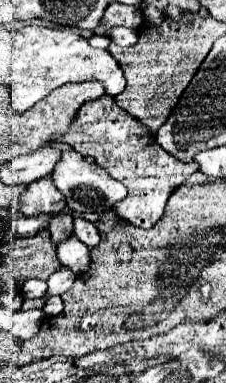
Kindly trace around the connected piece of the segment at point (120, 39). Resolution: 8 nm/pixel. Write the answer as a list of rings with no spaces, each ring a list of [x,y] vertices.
[[[118,26],[109,30],[109,38],[122,47],[133,46],[138,41],[138,37],[139,33],[136,28]]]

